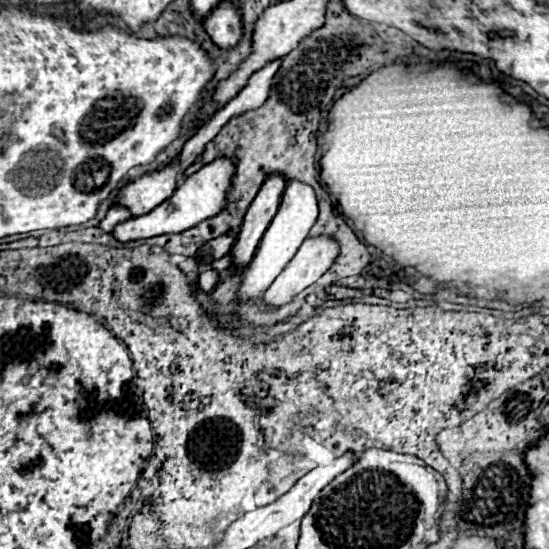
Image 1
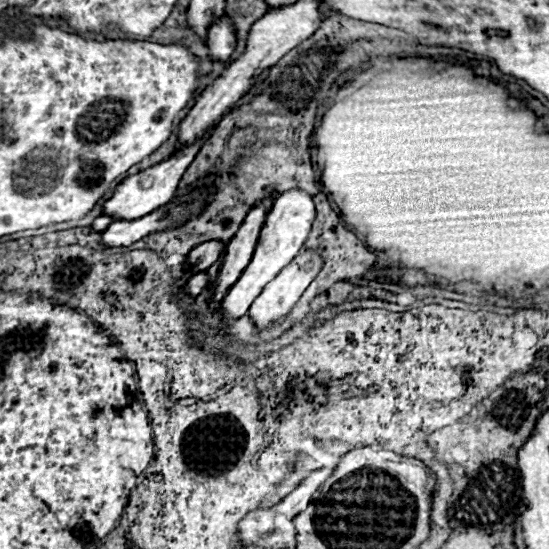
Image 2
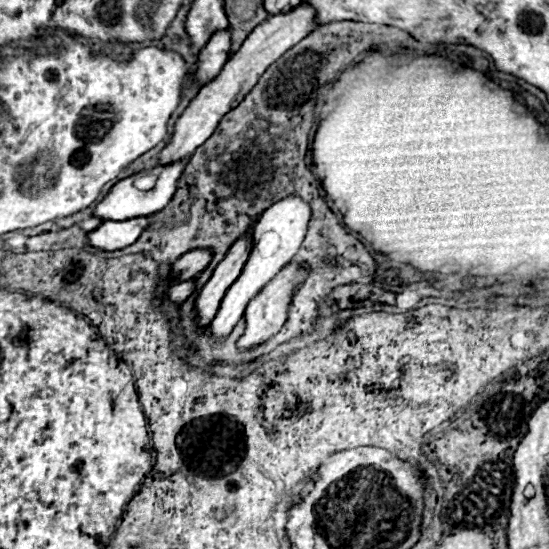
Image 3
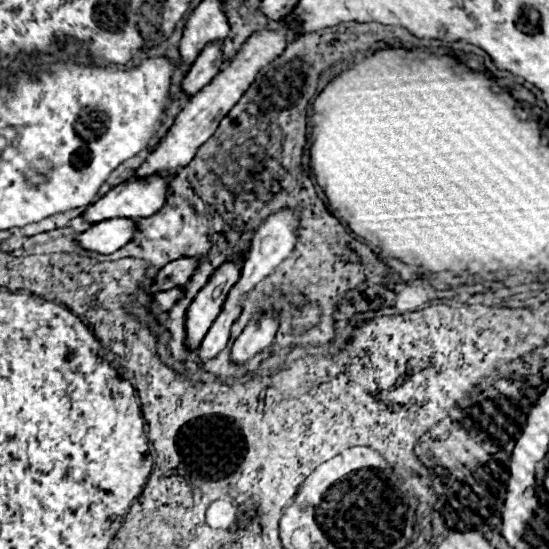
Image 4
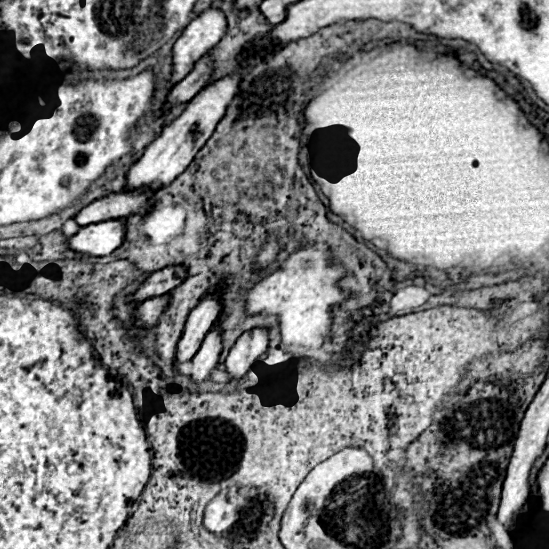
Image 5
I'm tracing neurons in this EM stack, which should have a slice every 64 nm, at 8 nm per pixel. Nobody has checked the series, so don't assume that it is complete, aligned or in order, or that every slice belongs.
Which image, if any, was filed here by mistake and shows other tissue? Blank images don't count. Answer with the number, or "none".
none

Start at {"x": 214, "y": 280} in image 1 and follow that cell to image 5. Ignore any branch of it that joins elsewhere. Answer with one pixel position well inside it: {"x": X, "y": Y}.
{"x": 148, "y": 313}

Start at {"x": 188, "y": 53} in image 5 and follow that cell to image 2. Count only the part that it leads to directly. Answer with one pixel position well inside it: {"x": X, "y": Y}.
{"x": 208, "y": 5}

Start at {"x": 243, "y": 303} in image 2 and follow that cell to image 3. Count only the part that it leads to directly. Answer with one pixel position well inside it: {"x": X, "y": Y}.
{"x": 276, "y": 239}

